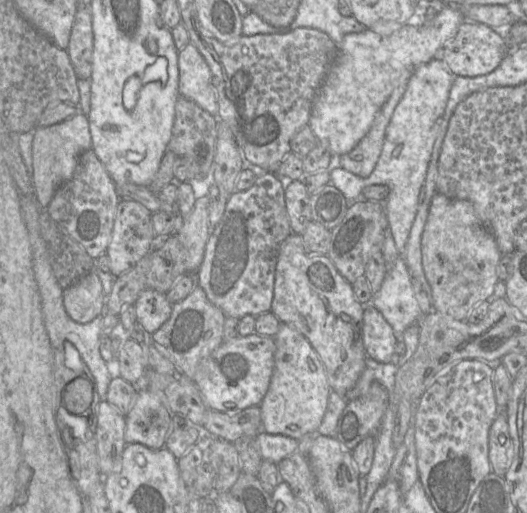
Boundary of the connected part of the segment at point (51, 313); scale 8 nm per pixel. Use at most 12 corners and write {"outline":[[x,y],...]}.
{"outline":[[21,195],[43,321],[53,349],[71,342],[100,401],[116,375],[100,353],[103,314],[70,318],[40,235],[40,207]]}

